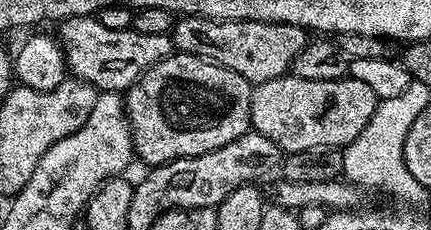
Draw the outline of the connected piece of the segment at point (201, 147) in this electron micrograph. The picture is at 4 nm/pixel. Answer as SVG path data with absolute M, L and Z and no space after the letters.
M174 51L172 56L163 58L163 62L151 66L124 93L125 114L133 130L136 159L146 160L149 166L170 164L172 160L207 154L211 150L219 150L219 146L227 146L227 142L250 131L252 93L253 85L243 78L243 74L235 74L235 70L227 70L202 56Z

